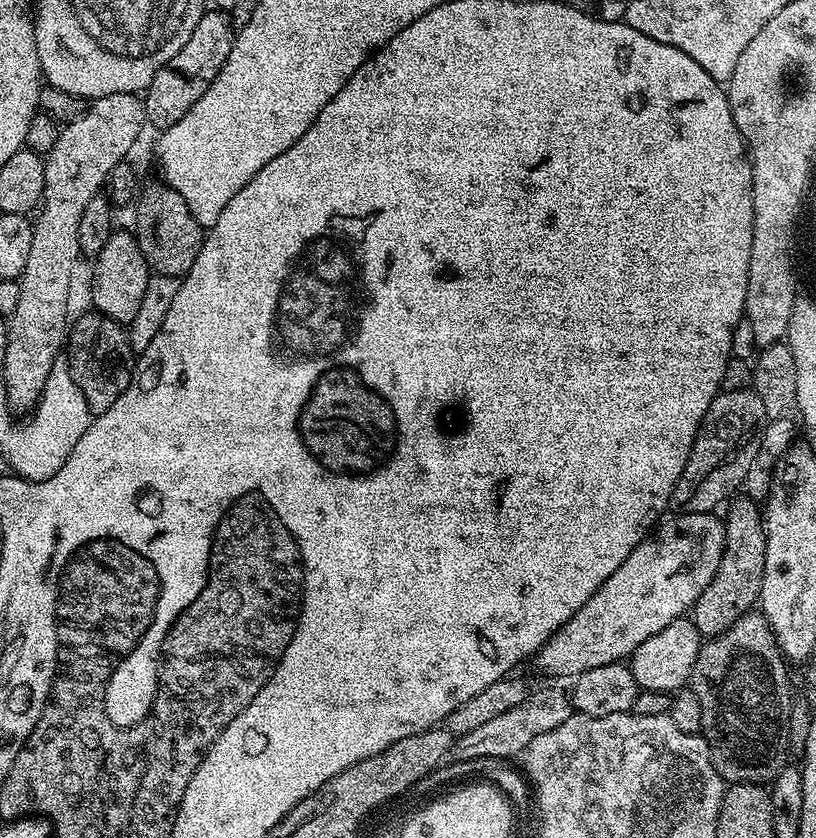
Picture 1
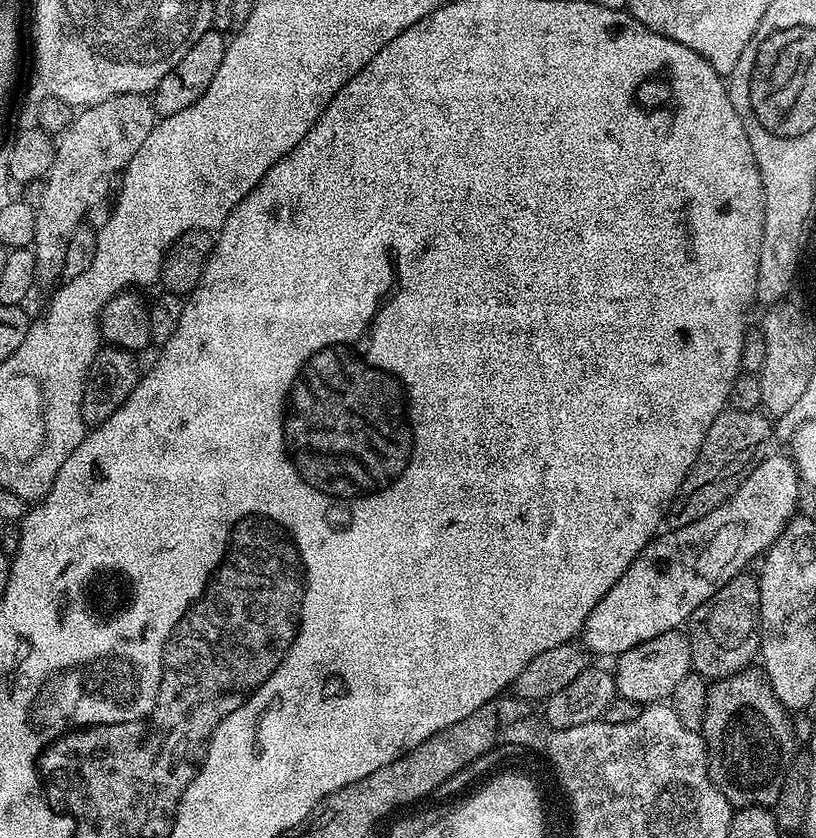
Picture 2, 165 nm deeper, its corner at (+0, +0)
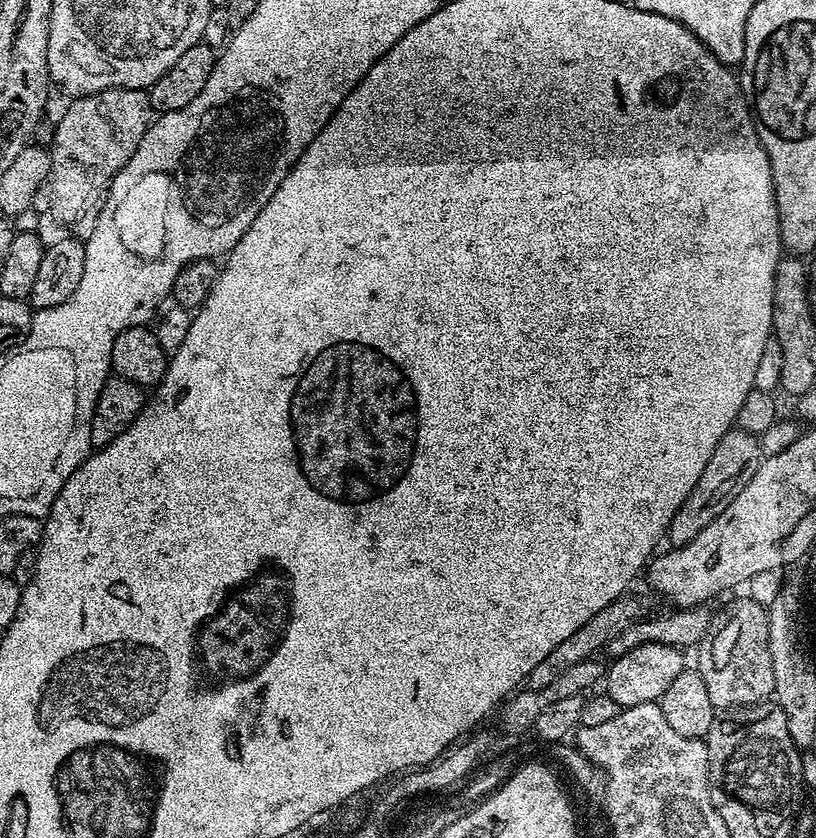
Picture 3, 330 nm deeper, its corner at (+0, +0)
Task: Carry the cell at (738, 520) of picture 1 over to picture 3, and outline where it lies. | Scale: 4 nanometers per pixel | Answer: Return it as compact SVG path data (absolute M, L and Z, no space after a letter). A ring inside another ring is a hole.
M744 596L732 604L728 617L720 625L711 629L710 635L699 645L700 665L698 671L702 682L706 682L706 690L710 694L710 702L716 710L735 710L747 708L750 704L763 704L774 693L774 666L770 662L770 626L768 625L768 609L762 603Z

